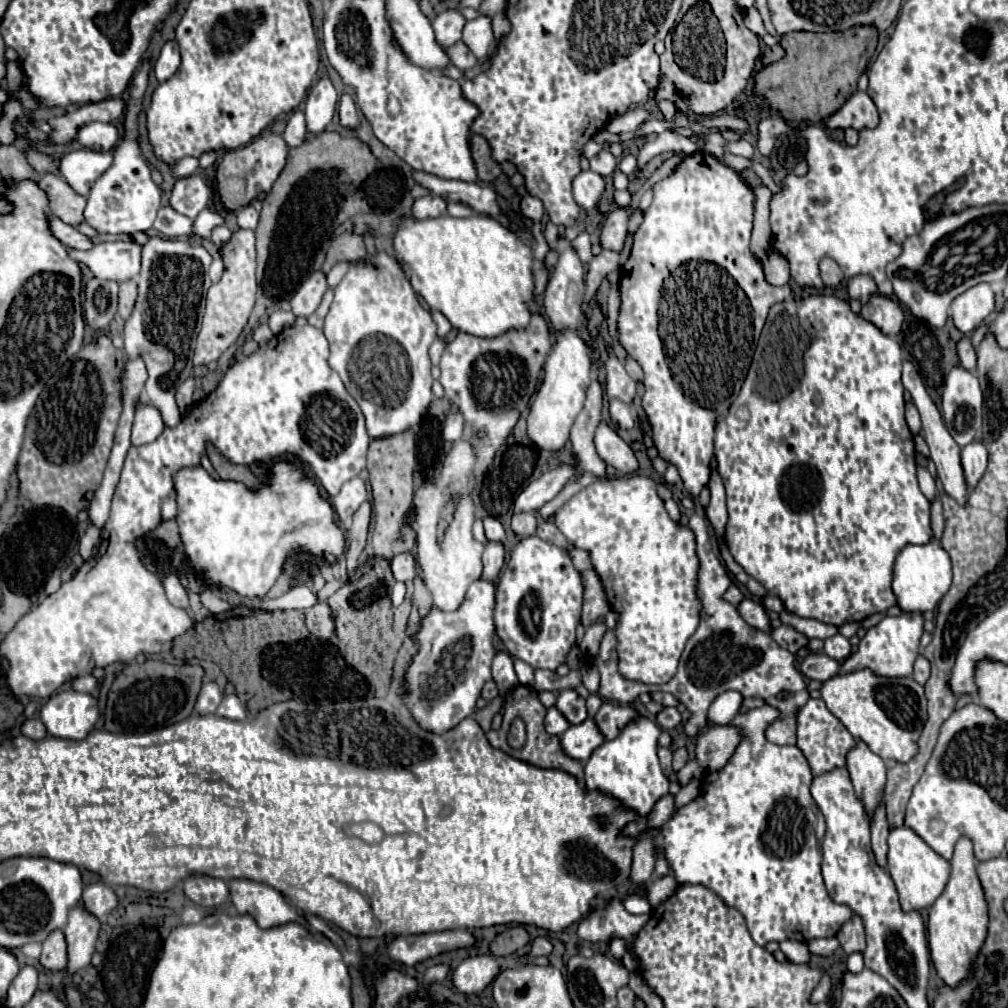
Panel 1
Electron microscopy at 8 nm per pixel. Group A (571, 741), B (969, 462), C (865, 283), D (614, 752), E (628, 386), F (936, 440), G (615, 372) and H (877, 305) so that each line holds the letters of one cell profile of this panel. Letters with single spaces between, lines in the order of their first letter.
A
B
C
D
E G
F
H

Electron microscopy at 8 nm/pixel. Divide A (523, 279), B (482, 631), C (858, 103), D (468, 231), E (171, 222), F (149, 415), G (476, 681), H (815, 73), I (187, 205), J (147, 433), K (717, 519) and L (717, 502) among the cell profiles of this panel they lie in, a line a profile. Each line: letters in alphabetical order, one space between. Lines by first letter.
A D
B G
C
E
F J
H
I
K L

